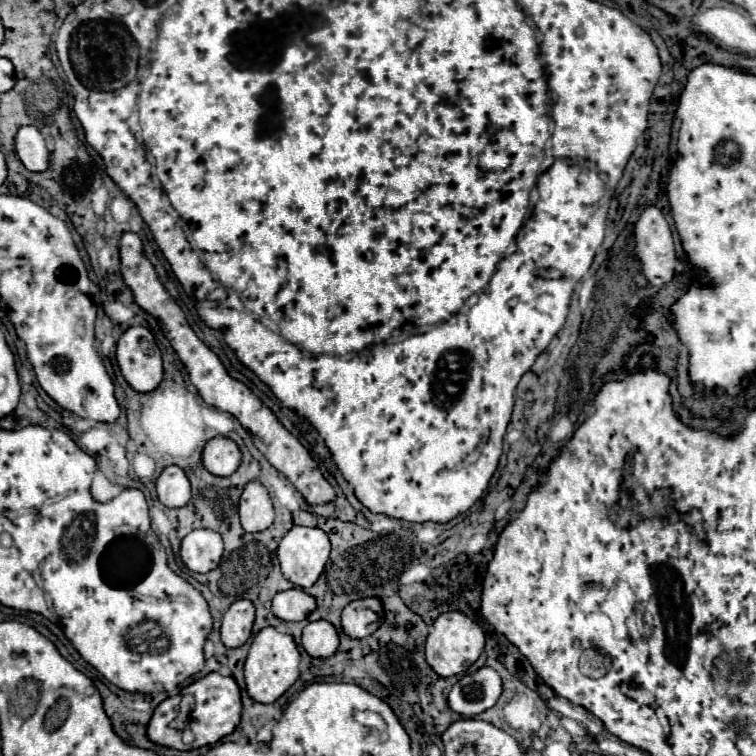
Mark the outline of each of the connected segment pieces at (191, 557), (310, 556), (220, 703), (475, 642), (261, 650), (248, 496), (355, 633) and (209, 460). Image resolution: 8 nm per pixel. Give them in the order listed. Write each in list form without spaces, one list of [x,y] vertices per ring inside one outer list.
[[[194,529],[182,539],[182,563],[194,573],[208,573],[218,567],[222,559],[222,539],[216,531]]]
[[[292,527],[282,537],[276,555],[284,577],[292,585],[308,589],[324,571],[330,555],[330,539],[322,529]]]
[[[208,673],[206,677],[196,679],[188,687],[184,687],[180,691],[180,695],[184,695],[184,693],[190,693],[196,699],[196,709],[190,715],[190,719],[192,719],[190,725],[192,725],[192,731],[196,735],[194,743],[214,745],[222,737],[230,735],[234,731],[234,727],[240,723],[240,709],[242,709],[240,689],[232,677],[224,677],[220,673]]]
[[[448,611],[442,613],[432,625],[432,631],[426,639],[426,661],[432,667],[432,671],[436,671],[440,677],[452,677],[466,673],[468,667],[480,657],[482,649],[484,649],[484,631],[464,613]]]
[[[274,627],[262,629],[254,637],[246,663],[244,663],[244,679],[246,679],[248,695],[258,703],[274,703],[298,679],[298,675],[300,675],[298,665],[300,665],[300,653],[298,653],[298,647],[296,647],[292,635],[280,633]]]
[[[250,481],[244,487],[244,493],[238,503],[238,513],[240,513],[240,523],[248,533],[258,533],[272,525],[274,509],[270,495],[262,483]]]
[[[378,599],[352,601],[342,611],[342,631],[352,639],[372,635],[382,621],[382,605]]]
[[[222,435],[210,439],[202,451],[202,465],[206,467],[206,471],[218,477],[230,477],[238,469],[240,459],[242,455],[238,445]]]

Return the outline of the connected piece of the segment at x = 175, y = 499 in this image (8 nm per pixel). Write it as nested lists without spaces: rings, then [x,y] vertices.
[[[166,467],[156,481],[158,501],[166,507],[184,507],[190,501],[190,481],[180,467]]]

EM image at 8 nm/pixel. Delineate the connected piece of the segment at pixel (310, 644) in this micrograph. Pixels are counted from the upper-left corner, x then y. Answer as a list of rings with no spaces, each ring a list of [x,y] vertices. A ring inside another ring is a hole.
[[[328,621],[308,623],[302,631],[302,647],[310,657],[330,657],[338,649],[338,633]]]

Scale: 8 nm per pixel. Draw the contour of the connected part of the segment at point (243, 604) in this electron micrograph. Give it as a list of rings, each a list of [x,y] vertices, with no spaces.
[[[238,599],[222,617],[222,643],[226,647],[240,647],[248,641],[254,623],[254,605],[248,599]]]

